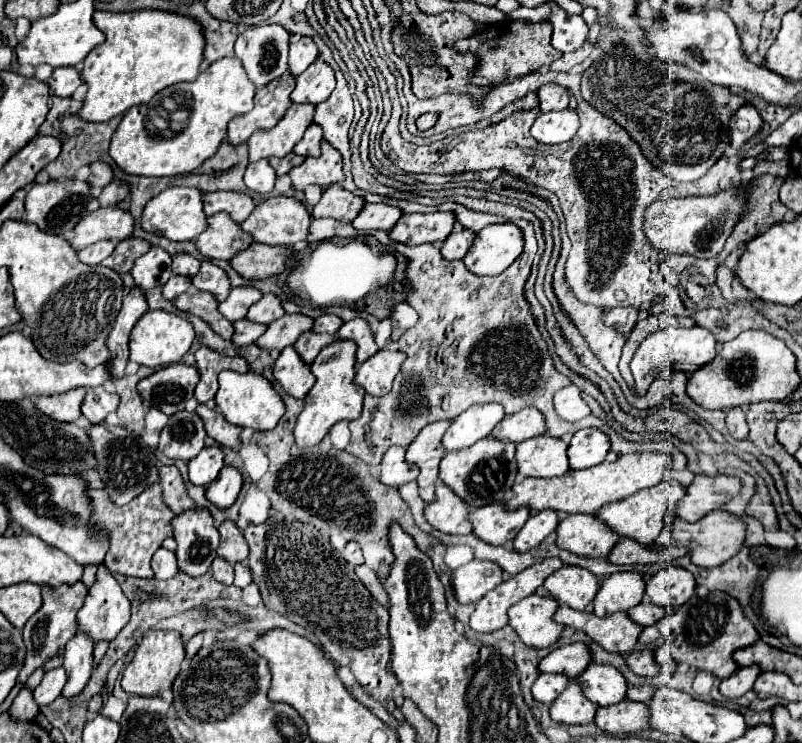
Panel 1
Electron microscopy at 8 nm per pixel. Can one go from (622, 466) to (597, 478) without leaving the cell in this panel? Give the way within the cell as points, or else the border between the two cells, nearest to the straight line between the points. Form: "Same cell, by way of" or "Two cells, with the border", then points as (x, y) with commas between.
Same cell, by way of (609, 474)

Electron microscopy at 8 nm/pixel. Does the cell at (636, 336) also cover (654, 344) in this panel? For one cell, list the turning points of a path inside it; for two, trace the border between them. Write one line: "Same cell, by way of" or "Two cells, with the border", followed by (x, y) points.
Two cells, with the border (634, 390), (634, 377), (630, 368), (631, 359), (634, 357), (639, 345), (649, 335), (657, 331)

